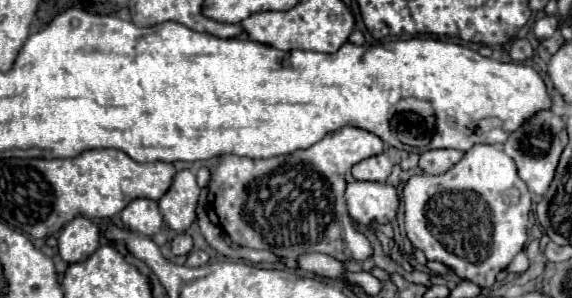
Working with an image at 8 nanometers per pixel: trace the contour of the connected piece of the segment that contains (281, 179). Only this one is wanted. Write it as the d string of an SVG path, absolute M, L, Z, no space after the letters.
M342 127L340 131L328 133L316 145L294 151L290 155L270 157L270 159L248 159L240 155L224 155L212 179L208 183L208 203L218 215L218 225L228 233L228 237L240 245L250 249L266 249L282 257L282 263L290 269L296 269L296 257L302 253L326 253L336 257L338 261L346 261L354 257L356 261L364 261L372 255L370 241L354 229L354 223L346 211L346 173L352 165L362 159L384 153L384 141L364 129L358 127Z

